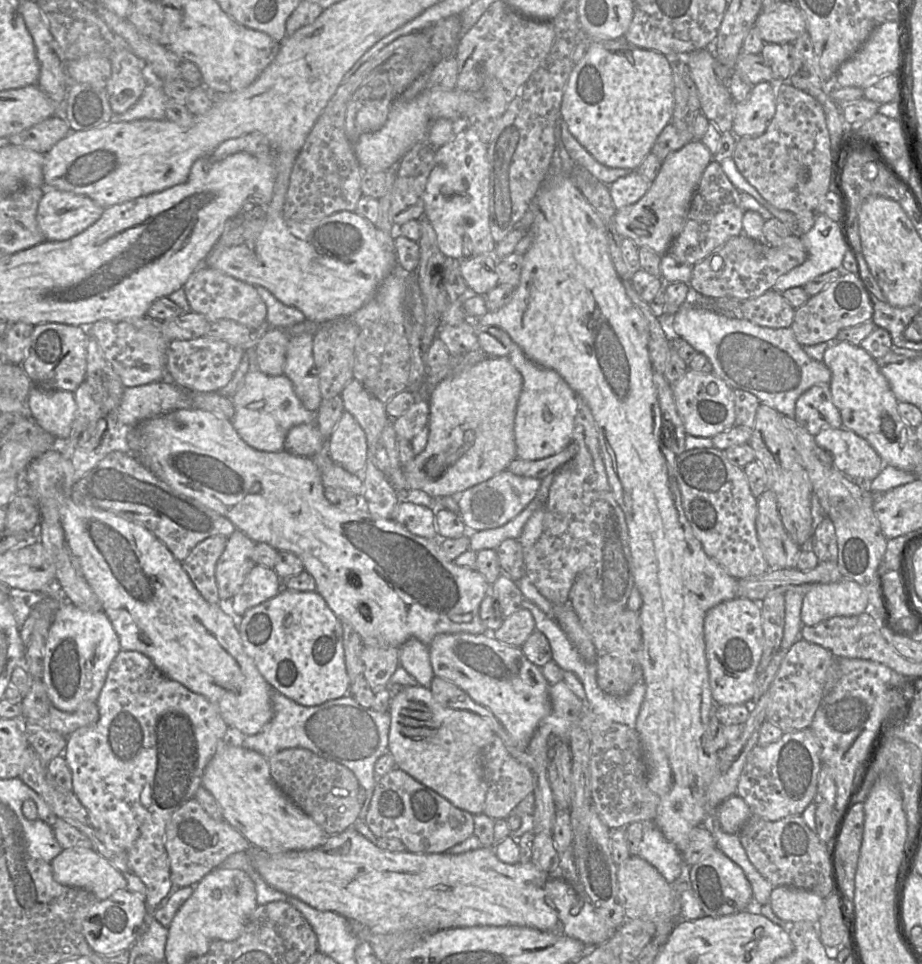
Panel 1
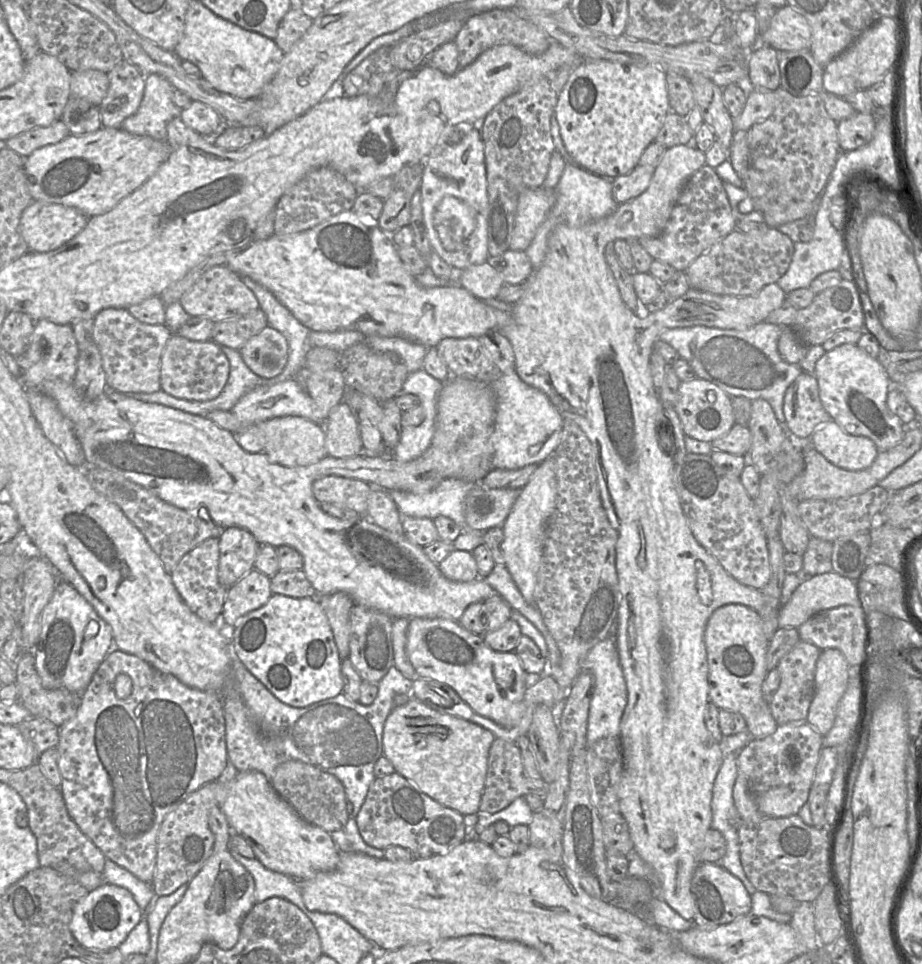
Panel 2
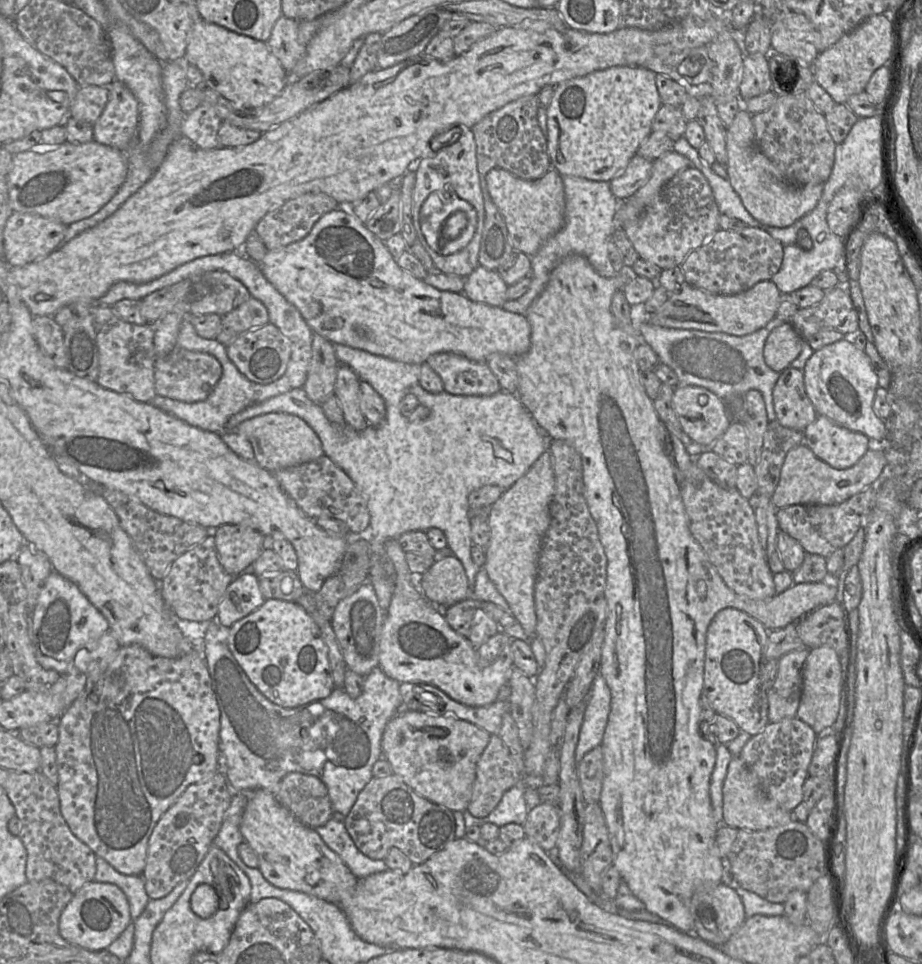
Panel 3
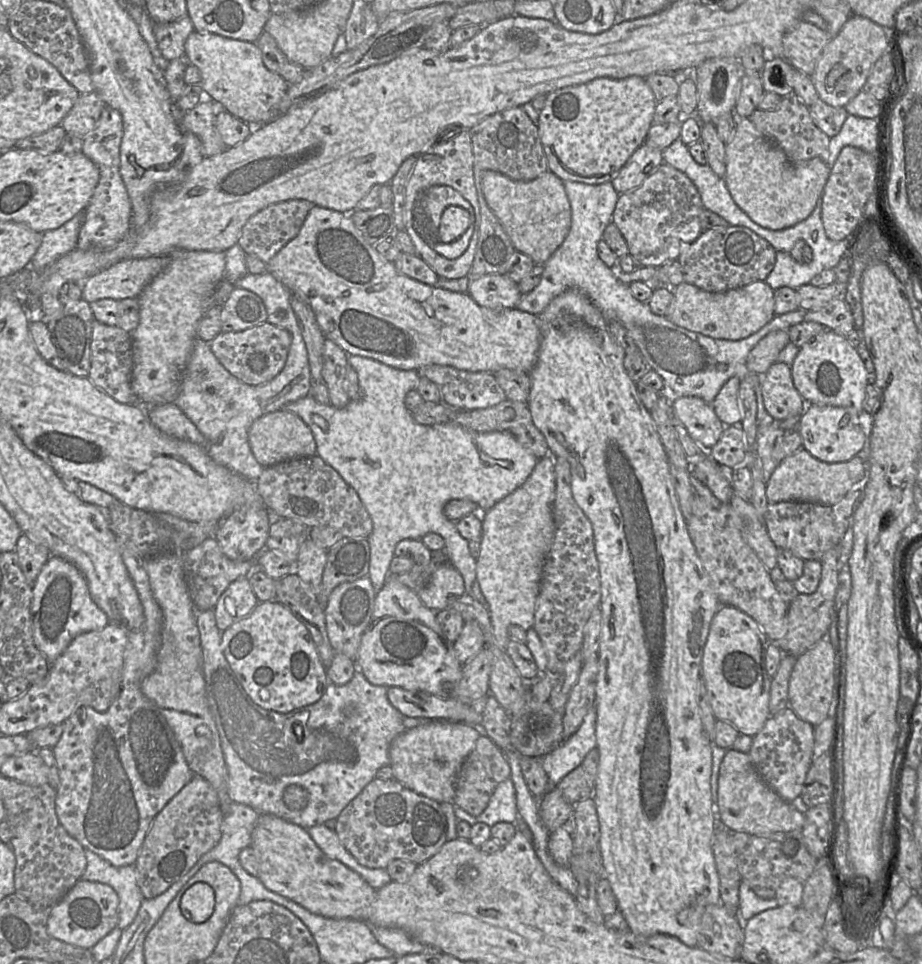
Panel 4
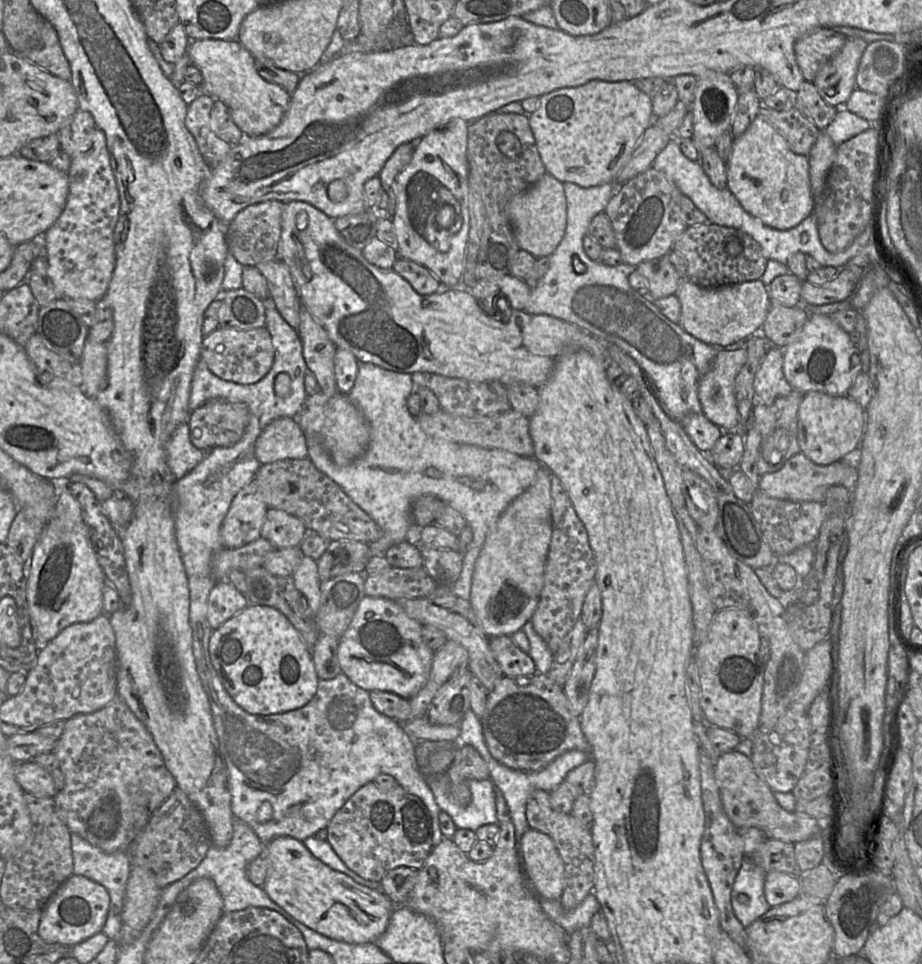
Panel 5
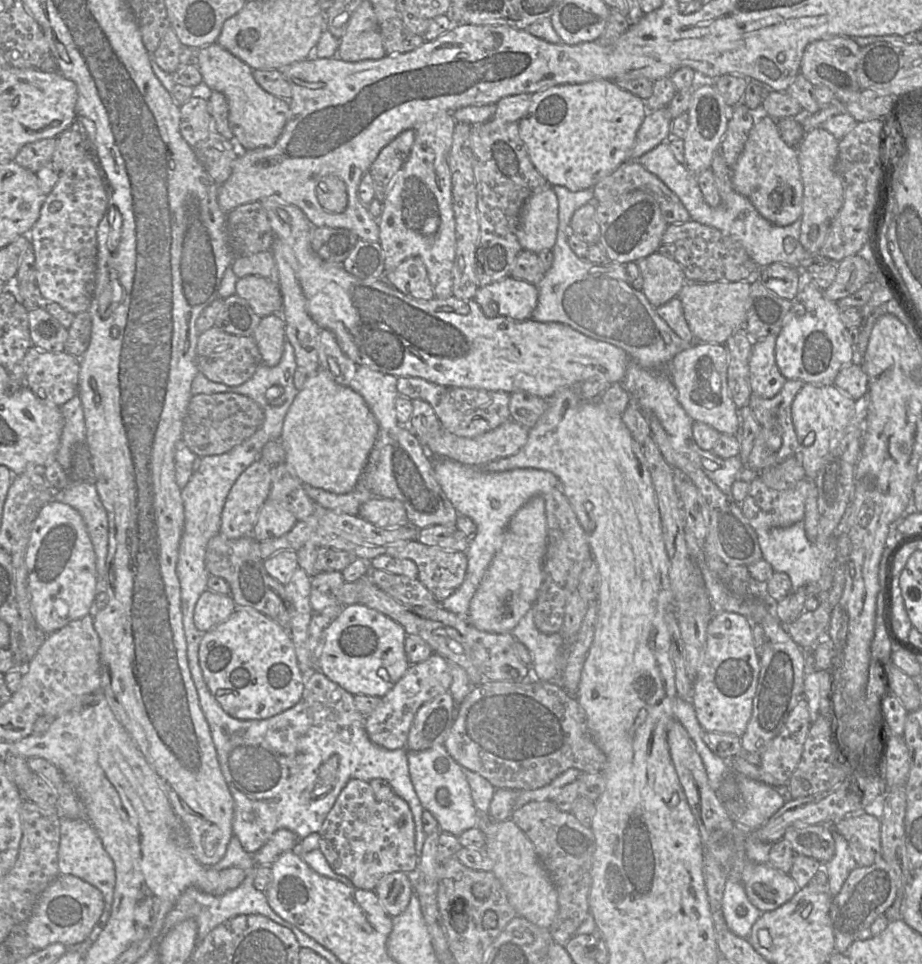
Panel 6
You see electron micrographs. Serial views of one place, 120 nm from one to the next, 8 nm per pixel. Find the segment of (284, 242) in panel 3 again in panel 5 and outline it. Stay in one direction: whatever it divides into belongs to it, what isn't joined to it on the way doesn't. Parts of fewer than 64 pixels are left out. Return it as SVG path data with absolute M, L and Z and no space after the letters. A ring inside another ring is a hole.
M264 201L241 210L226 225L228 252L244 266L256 266L261 262L277 259L278 245L282 231L284 202Z

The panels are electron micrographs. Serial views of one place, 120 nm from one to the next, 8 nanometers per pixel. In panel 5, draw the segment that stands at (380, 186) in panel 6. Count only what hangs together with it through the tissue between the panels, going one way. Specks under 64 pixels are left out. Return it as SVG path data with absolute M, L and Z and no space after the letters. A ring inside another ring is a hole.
M417 141L407 142L398 146L388 158L378 175L381 182L382 191L386 193L389 198L387 211L390 214L390 219L395 213L397 206L397 198L395 193L396 177L410 162L416 142Z

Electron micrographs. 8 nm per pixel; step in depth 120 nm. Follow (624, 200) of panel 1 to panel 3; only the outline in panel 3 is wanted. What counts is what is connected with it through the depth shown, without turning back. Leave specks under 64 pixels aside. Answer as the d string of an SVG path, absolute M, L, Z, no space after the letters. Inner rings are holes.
M635 154L626 169L610 181L611 191L616 199L628 199L643 187L651 176L652 166L653 161Z

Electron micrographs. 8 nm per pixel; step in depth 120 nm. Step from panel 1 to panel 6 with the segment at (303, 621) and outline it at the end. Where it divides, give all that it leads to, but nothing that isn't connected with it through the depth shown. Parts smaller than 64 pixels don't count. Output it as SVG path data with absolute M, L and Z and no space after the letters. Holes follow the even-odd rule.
M249 607L237 608L229 618L203 634L199 646L199 664L212 695L227 714L237 719L272 717L295 706L303 693L304 682L288 631Z

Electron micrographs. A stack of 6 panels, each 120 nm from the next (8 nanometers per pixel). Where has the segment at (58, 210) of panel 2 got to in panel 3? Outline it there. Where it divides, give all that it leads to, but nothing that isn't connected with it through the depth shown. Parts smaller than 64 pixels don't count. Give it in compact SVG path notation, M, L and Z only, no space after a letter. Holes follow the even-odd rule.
M13 212L3 231L4 261L14 268L49 255L63 244L66 228L55 220Z

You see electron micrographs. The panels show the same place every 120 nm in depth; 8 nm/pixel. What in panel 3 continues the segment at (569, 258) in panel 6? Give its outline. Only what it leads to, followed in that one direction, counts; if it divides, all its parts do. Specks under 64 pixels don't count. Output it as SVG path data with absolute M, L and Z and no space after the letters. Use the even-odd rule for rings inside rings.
M562 176L565 192L565 223L563 228L550 237L531 257L531 286L526 294L516 300L507 300L502 309L523 314L544 291L555 267L572 255L585 257L603 277L613 277L615 271L608 256L608 243L612 241L615 229L614 217L619 200L613 195L610 182L592 181L580 177ZM774 317L764 327L745 335L734 336L721 332L704 332L693 329L674 329L654 325L647 321L638 324L638 335L642 342L648 344L659 357L661 364L670 367L678 377L680 386L700 386L708 389L721 399L732 394L745 394L751 389L758 390L764 399L769 422L776 421L773 403L773 388L780 373L772 370L764 361L763 349L770 332L777 326L785 323L784 320Z

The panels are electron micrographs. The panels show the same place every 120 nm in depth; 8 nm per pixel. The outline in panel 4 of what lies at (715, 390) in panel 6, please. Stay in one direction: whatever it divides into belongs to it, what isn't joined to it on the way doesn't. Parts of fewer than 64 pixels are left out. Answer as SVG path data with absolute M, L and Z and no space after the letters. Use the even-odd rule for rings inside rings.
M776 330L765 335L747 356L746 365L750 372L763 375L778 361L779 353L790 343L787 330ZM738 377L730 378L711 403L724 425L741 424L744 418L744 406L739 396L740 380Z

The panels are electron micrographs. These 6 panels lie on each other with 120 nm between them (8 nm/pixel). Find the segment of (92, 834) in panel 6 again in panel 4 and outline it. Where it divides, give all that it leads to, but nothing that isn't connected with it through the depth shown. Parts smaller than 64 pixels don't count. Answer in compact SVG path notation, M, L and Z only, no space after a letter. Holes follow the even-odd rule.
M87 849L85 856L87 864L82 879L108 885L116 892L119 899L117 927L126 929L135 919L144 901L135 865L117 867Z

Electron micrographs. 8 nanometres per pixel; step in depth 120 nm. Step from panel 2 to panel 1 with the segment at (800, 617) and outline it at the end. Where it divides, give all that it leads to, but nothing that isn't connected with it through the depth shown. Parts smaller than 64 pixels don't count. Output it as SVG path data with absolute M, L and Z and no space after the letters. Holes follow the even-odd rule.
M842 578L837 582L814 585L804 594L801 621L804 626L812 626L834 616L854 616L866 611L869 611L866 591L855 581Z

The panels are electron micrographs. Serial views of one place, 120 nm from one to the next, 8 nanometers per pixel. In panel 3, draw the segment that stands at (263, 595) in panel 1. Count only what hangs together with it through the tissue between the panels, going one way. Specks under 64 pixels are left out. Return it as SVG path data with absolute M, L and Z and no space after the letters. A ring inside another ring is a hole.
M252 571L234 577L218 606L215 619L219 624L230 628L264 603L258 579Z

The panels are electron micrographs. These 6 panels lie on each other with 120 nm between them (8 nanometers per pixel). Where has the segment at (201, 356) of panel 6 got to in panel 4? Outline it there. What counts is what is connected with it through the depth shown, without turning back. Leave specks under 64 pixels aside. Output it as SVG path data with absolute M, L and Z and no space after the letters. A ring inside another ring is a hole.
M267 322L238 332L221 331L210 343L218 361L245 384L260 385L273 379L285 366L291 345L290 333Z

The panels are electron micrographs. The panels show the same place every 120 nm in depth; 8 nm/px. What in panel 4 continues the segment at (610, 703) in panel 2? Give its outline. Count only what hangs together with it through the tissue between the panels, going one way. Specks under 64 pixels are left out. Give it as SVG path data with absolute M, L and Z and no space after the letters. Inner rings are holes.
M593 707L569 739L543 757L542 766L549 785L556 786L571 771L581 766L585 756L596 748L596 720L597 713Z

